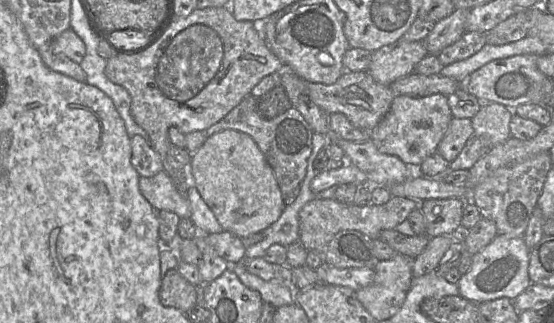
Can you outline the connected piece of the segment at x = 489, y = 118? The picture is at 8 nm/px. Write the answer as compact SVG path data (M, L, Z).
M484 103L472 118L474 135L486 137L490 146L506 141L510 136L510 120L514 111L498 103Z

